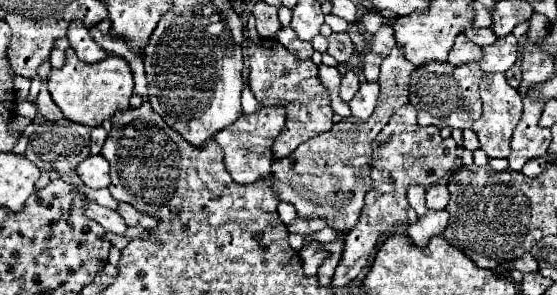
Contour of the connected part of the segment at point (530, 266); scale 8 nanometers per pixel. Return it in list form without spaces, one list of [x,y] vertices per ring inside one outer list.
[[[524,253],[522,257],[512,261],[512,269],[518,269],[522,273],[534,273],[534,271],[538,271],[538,263],[530,253]]]

